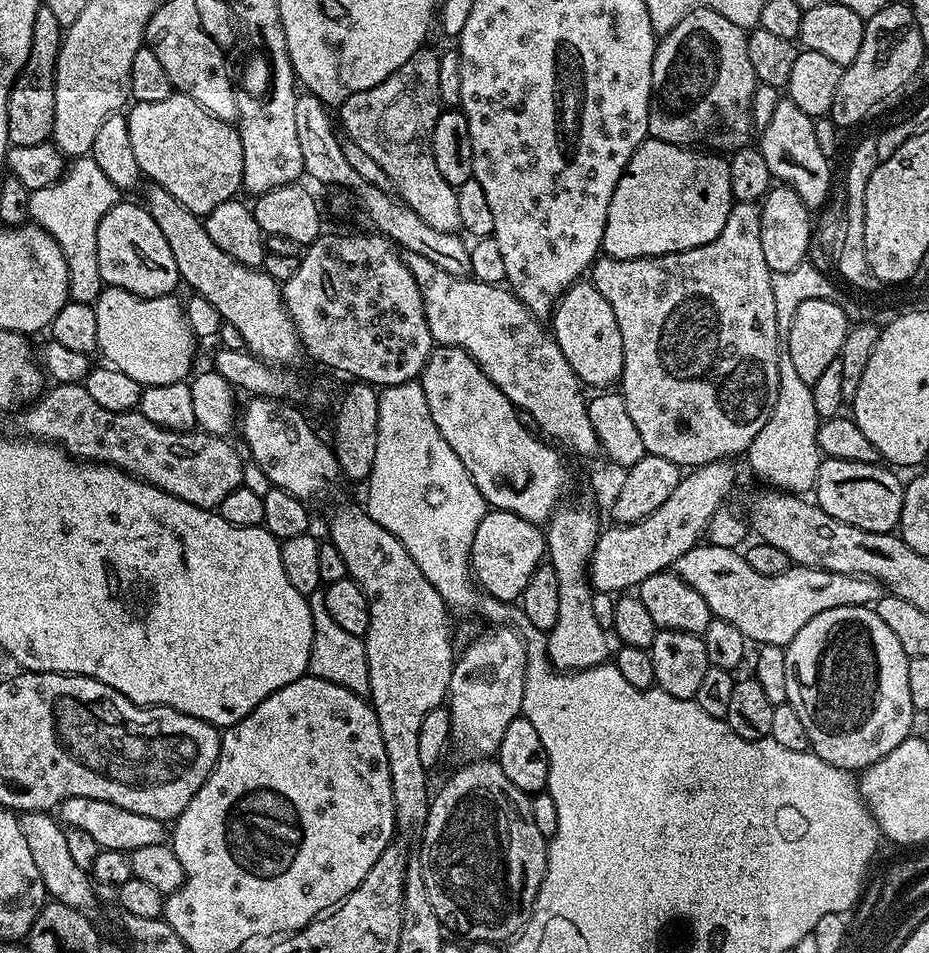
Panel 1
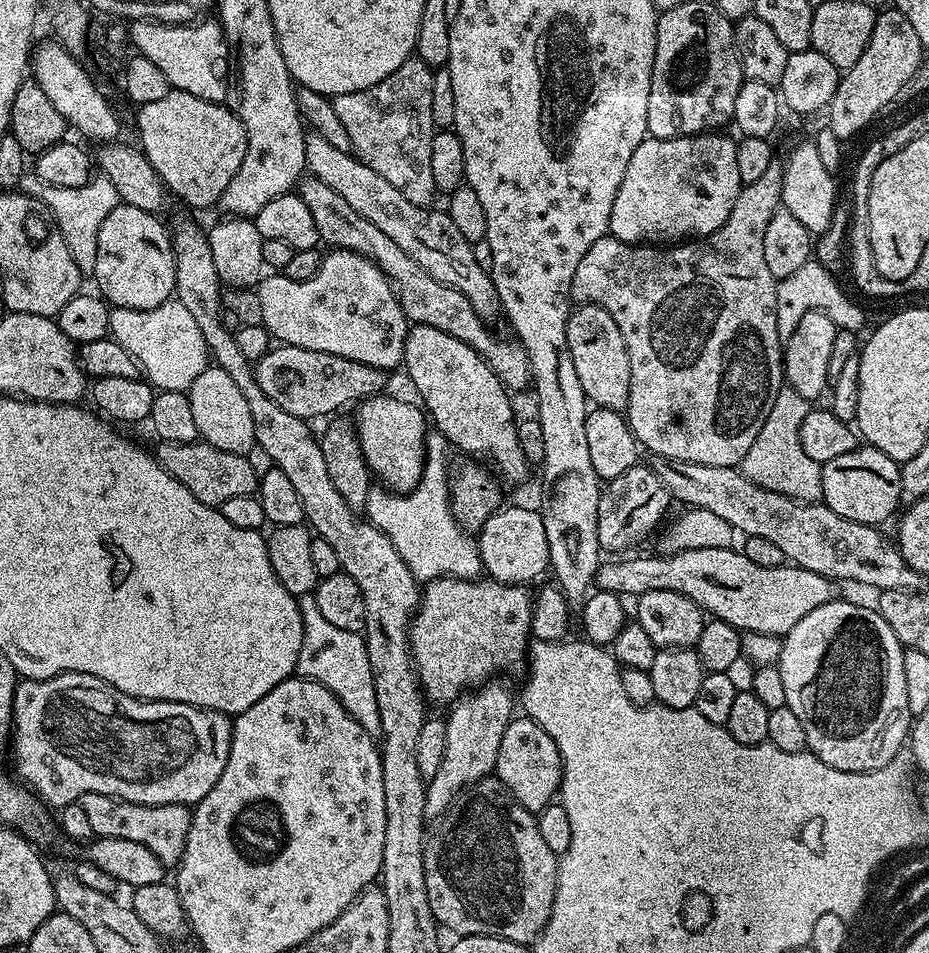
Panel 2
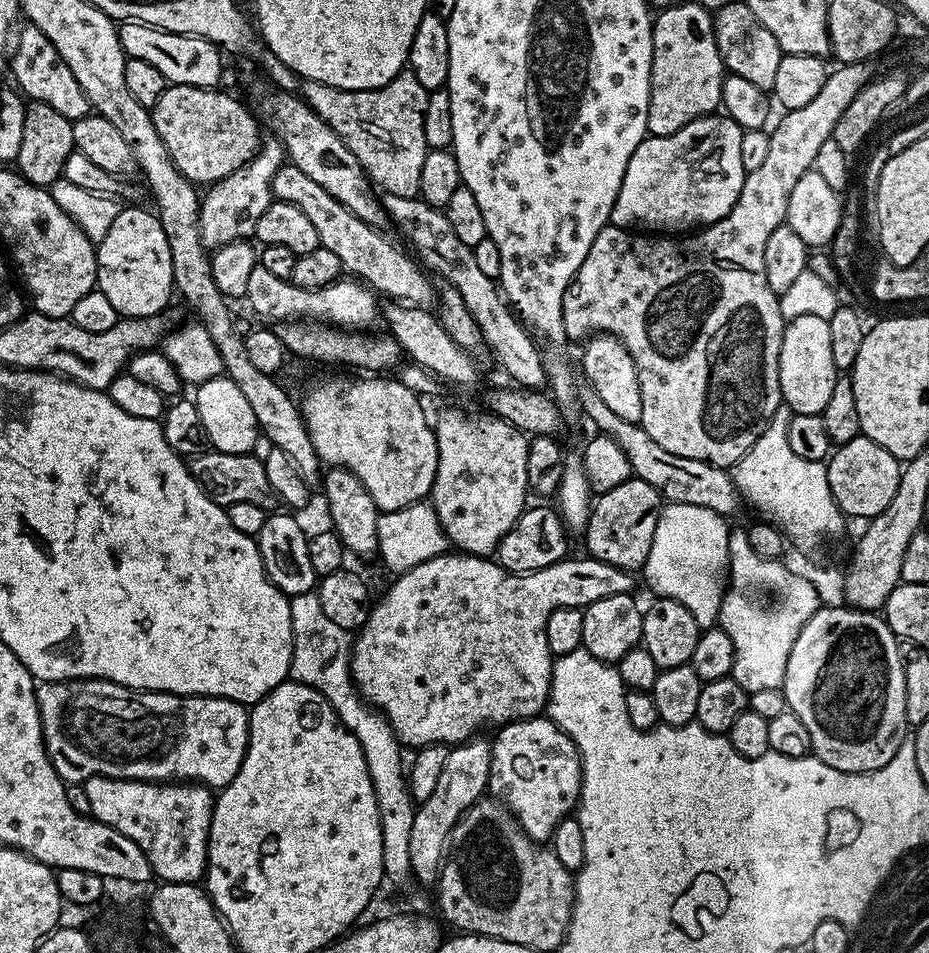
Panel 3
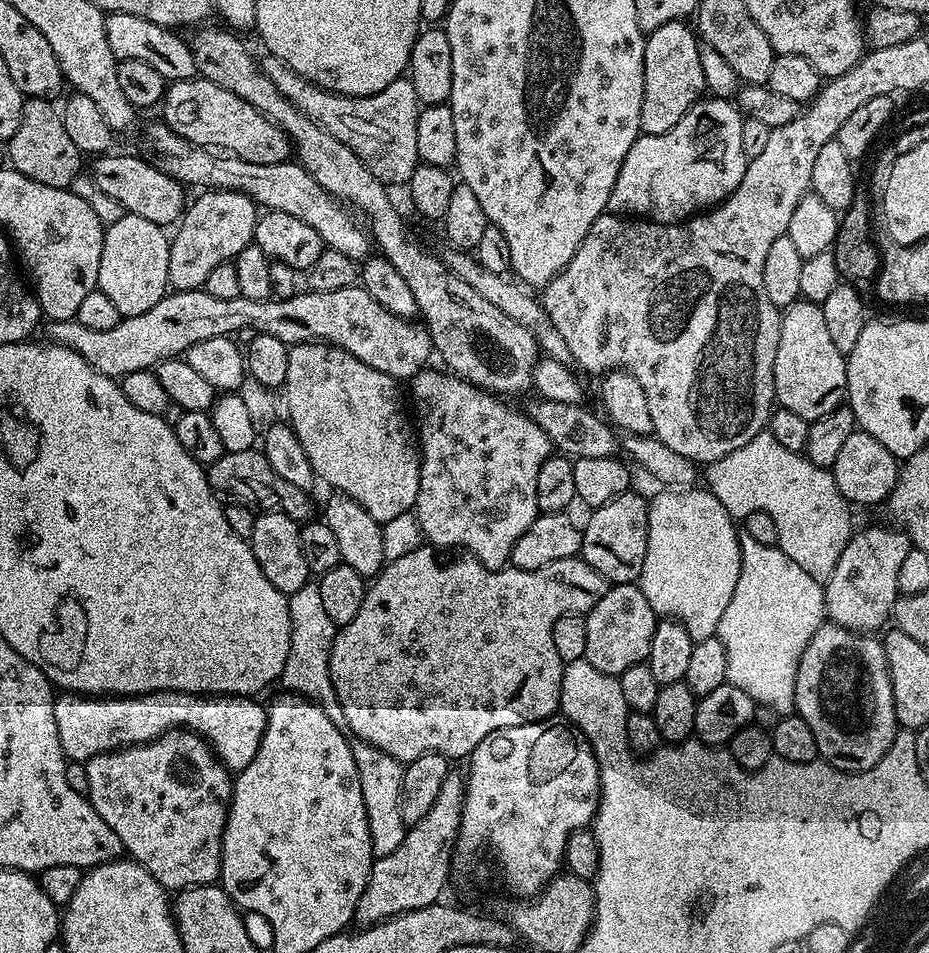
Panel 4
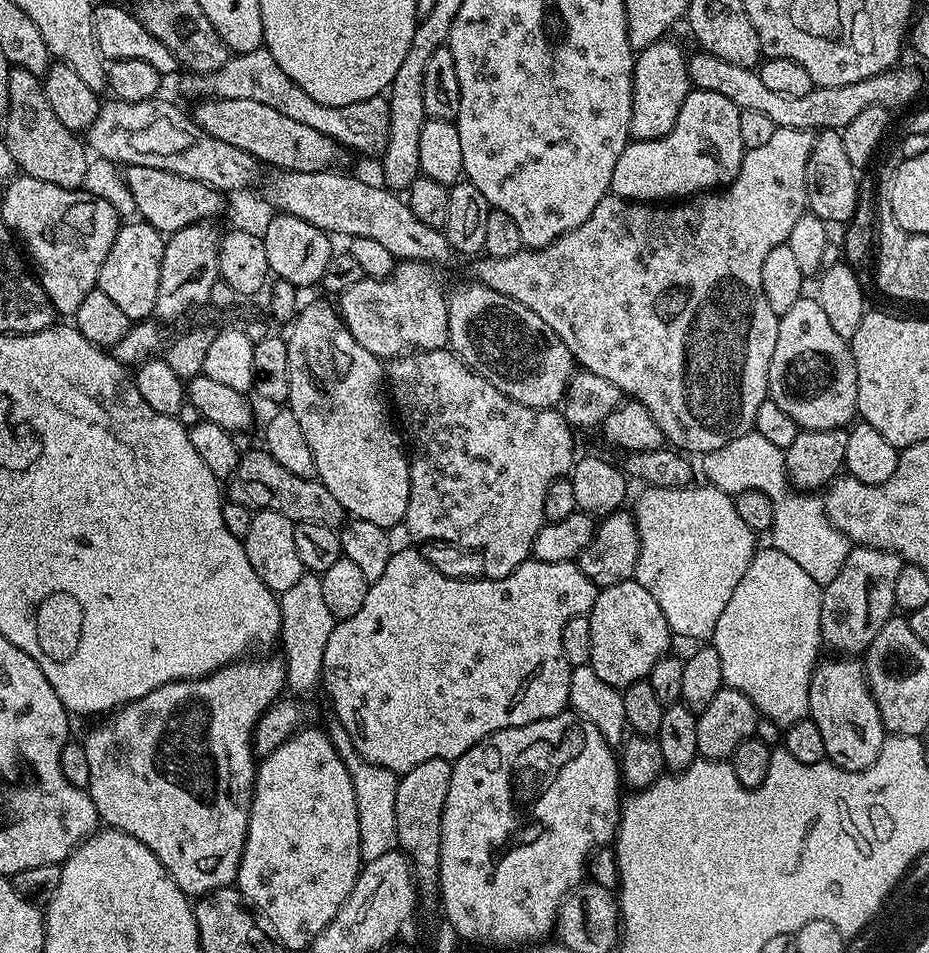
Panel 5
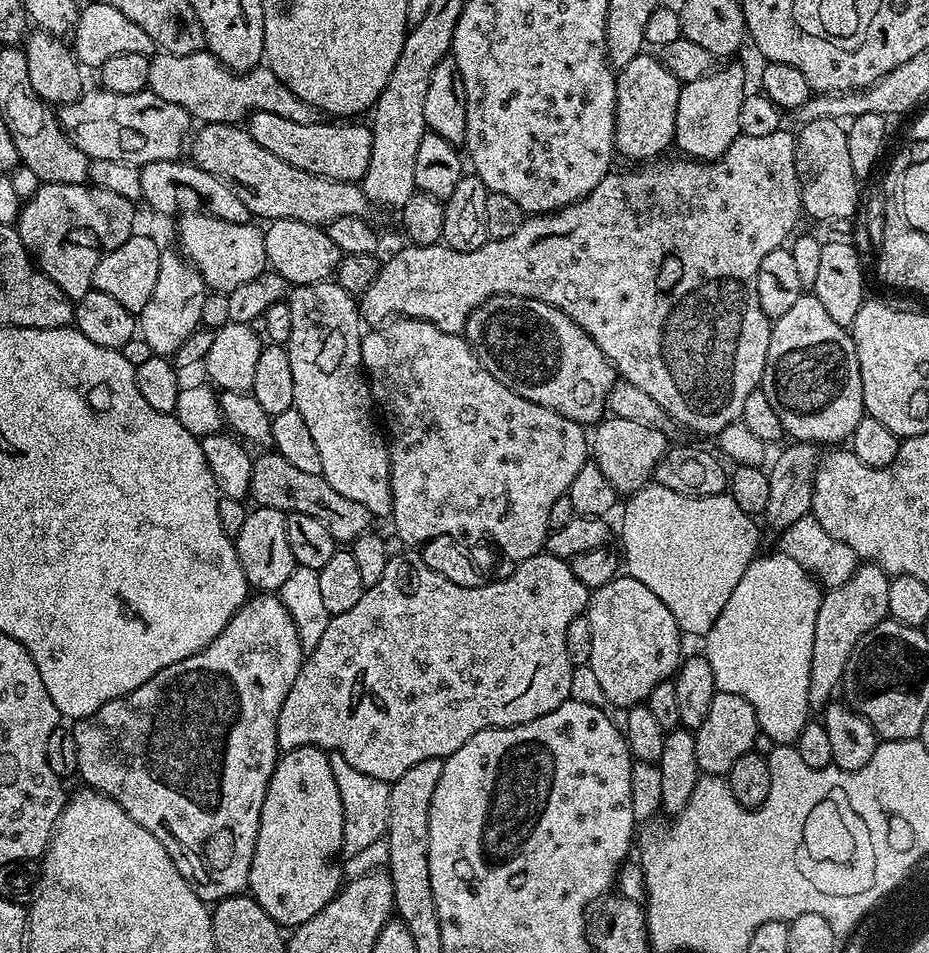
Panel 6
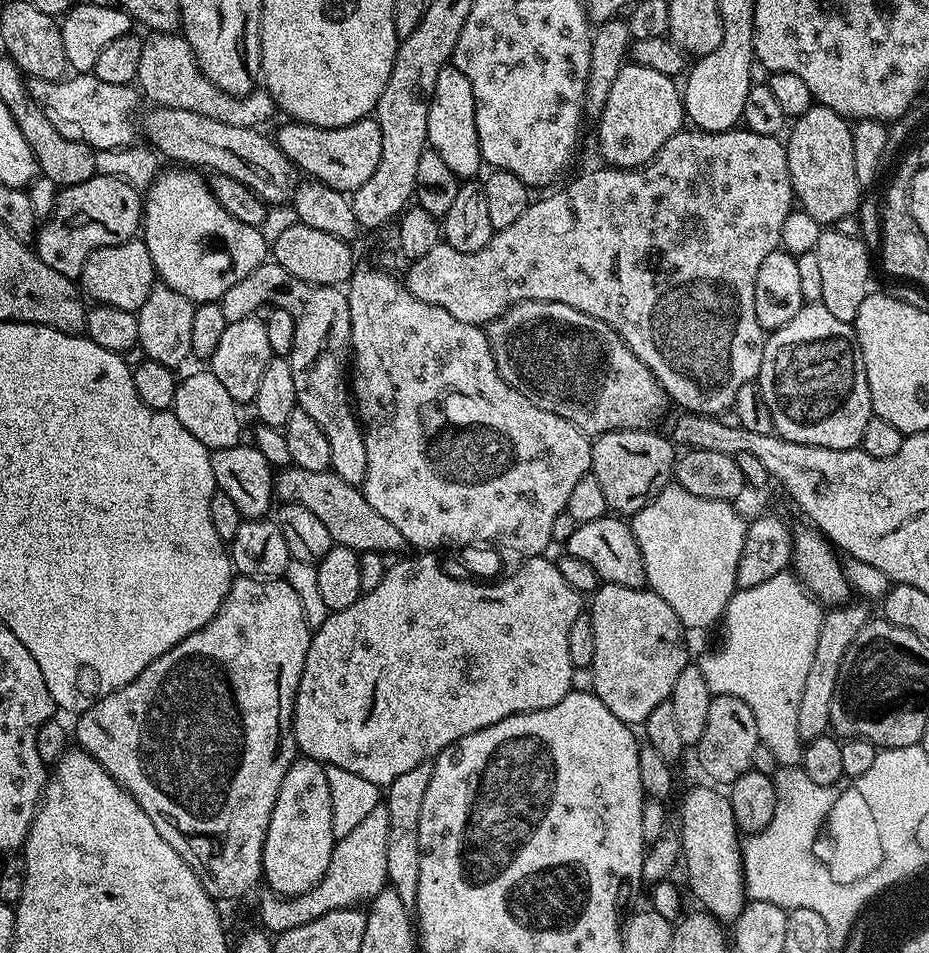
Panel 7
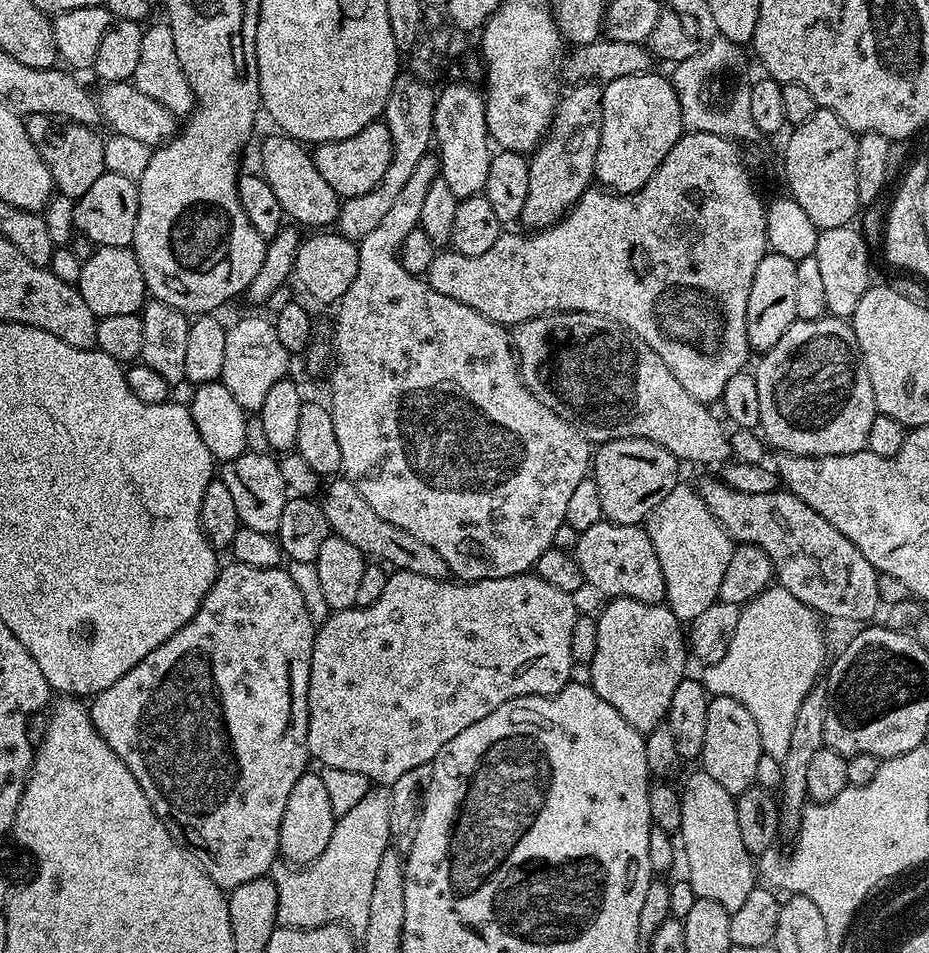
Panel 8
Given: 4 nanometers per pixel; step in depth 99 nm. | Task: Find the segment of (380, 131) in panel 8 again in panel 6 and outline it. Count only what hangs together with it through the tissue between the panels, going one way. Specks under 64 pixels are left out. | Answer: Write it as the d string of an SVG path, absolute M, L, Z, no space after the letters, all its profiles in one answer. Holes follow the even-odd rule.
M253 112L246 121L248 133L258 146L270 150L282 162L290 162L298 170L306 170L327 180L341 180L343 184L360 182L370 166L372 129L360 122L290 122L290 118L278 118L278 114Z

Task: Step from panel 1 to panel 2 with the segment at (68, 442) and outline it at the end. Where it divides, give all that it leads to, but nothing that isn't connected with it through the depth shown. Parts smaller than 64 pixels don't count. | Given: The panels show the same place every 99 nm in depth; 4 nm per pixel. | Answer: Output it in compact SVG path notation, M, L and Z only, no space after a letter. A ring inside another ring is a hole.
M205 442L195 444L166 444L157 443L154 455L160 465L171 476L178 478L198 498L198 502L218 506L230 498L239 498L241 494L253 494L258 488L258 468L251 464L248 456L227 453L226 450L216 449Z

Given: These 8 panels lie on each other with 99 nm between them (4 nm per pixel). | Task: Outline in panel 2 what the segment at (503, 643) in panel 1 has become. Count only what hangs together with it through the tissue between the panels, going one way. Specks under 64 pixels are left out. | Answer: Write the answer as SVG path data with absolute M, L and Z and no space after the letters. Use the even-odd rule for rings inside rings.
M493 678L451 705L452 713L446 716L446 755L442 758L442 766L438 766L438 774L427 781L426 817L443 816L464 789L495 773L502 734L506 734L506 726L514 719L512 692L502 681Z

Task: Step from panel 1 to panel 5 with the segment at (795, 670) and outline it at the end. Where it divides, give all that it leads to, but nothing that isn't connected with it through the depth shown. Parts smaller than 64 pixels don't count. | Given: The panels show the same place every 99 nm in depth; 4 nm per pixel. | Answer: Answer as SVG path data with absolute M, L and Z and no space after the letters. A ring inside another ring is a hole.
M832 658L817 663L816 669L812 672L810 682L810 706L808 716L818 726L822 734L822 743L826 746L827 763L837 764L842 770L851 772L861 772L866 770L878 758L882 750L882 742L885 738L884 723L878 714L878 706L874 702L872 695L868 693L868 680L864 677L864 665L856 658Z

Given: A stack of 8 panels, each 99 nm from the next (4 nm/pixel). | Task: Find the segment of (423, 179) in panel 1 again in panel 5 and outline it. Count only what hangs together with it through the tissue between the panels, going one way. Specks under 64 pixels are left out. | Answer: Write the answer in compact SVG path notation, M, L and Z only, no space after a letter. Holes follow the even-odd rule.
M263 46L249 52L229 55L228 61L213 72L184 74L180 80L180 88L186 95L196 96L195 98L250 98L250 102L262 102L262 106L270 106L294 118L294 122L302 122L305 126L334 138L345 149L352 151L353 148L354 151L365 152L368 156L375 157L382 153L387 144L390 110L383 95L362 102L350 102L350 106L322 106L322 102L314 102L314 98L310 98L310 94L306 94L306 90L298 86L298 82L286 78L282 66L274 62L272 55Z

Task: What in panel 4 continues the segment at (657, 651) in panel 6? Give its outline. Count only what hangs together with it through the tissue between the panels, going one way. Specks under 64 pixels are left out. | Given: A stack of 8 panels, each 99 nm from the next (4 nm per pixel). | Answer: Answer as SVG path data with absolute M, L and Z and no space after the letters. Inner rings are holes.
M614 584L608 593L584 616L586 622L586 654L584 659L602 670L602 674L617 678L630 666L643 664L650 654L650 641L654 638L656 611L646 602L646 594L635 584Z

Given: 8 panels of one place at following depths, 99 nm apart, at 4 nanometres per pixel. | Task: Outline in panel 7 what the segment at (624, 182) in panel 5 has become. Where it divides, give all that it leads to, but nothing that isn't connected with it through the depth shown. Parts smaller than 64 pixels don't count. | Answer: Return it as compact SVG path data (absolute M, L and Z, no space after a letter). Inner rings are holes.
M722 40L722 46L718 50L699 57L691 65L683 81L685 84L682 84L687 123L693 129L711 133L730 132L737 127L744 114L746 94L750 94L754 83L752 64L754 65L754 49L750 42L734 44Z

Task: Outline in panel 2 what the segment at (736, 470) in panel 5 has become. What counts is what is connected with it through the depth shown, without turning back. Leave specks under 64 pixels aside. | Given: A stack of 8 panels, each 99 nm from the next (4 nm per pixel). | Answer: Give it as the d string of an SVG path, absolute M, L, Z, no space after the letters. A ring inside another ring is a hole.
M784 386L770 408L769 417L762 430L758 432L750 450L743 456L740 469L744 476L756 485L775 493L782 493L800 503L817 503L823 499L821 494L821 465L807 457L798 441L798 431L808 413L810 402L793 388Z

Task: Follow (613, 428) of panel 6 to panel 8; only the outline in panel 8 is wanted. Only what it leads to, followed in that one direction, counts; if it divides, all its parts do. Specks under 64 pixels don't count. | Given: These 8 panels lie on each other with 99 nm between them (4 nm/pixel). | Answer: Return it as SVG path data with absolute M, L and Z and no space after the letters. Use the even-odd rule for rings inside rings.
M618 438L599 445L590 464L590 476L598 486L603 519L613 524L643 525L658 502L681 483L680 468L681 461L674 454L646 438Z

